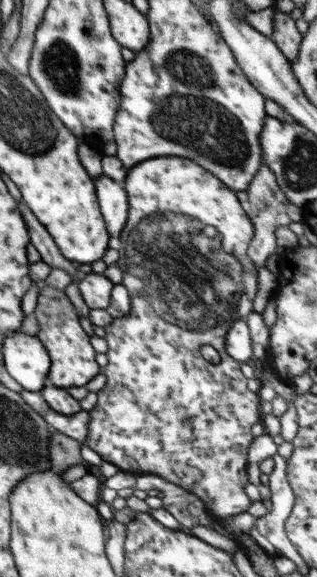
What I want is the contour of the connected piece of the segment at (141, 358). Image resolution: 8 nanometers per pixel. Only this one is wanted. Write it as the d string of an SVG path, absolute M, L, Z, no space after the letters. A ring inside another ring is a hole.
M179 157L147 159L147 161L135 165L129 171L123 186L127 189L127 195L129 195L129 221L119 235L121 245L118 249L119 259L116 263L123 275L121 284L128 289L130 295L130 310L126 314L114 318L111 323L104 327L106 331L105 340L109 345L109 351L106 354L109 363L105 367L104 374L107 376L107 383L97 393L97 404L89 412L88 437L83 441L83 444L88 445L103 460L113 463L123 472L130 472L136 476L157 475L170 483L179 485L185 491L201 498L206 503L211 517L216 520L230 520L230 517L238 513L247 512L252 502L245 493L245 486L250 483L248 480L248 449L254 440L251 428L263 419L259 393L249 391L247 379L241 372L241 362L235 361L226 353L228 329L232 326L232 323L235 323L235 320L245 321L247 316L254 311L253 299L255 299L255 293L257 293L257 267L246 252L254 234L254 225L235 192L223 185L207 169L199 167L197 163L193 163L189 159L179 159ZM203 345L211 345L217 350L221 357L218 365L205 361L200 353Z

